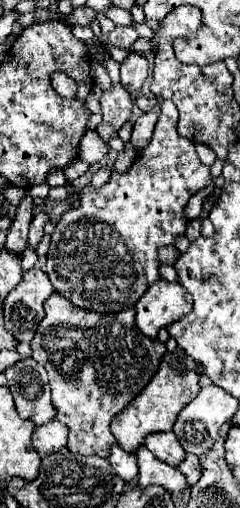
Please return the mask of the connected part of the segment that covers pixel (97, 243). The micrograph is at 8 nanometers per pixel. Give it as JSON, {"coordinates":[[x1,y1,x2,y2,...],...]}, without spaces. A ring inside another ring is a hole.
{"coordinates":[[163,102,161,116,155,124,155,132,151,136,151,142,137,154,135,162,125,174,113,174,111,180,101,188,85,186,81,190,81,204,79,208,71,208,61,214,61,220,55,226,55,232,51,234,51,246,47,254,47,268,49,280,57,292,65,292,69,300,85,310,95,312,121,312,125,306,135,306,135,302,147,292,147,288,161,280,159,274,159,248,161,246,173,246,179,236,185,234,187,218,185,218,185,206,189,198,199,192,201,188,211,184,211,172,209,166,201,164,195,144,189,138,183,138,177,134,175,126,175,104],[95,276,91,284,87,284,87,278]]}

